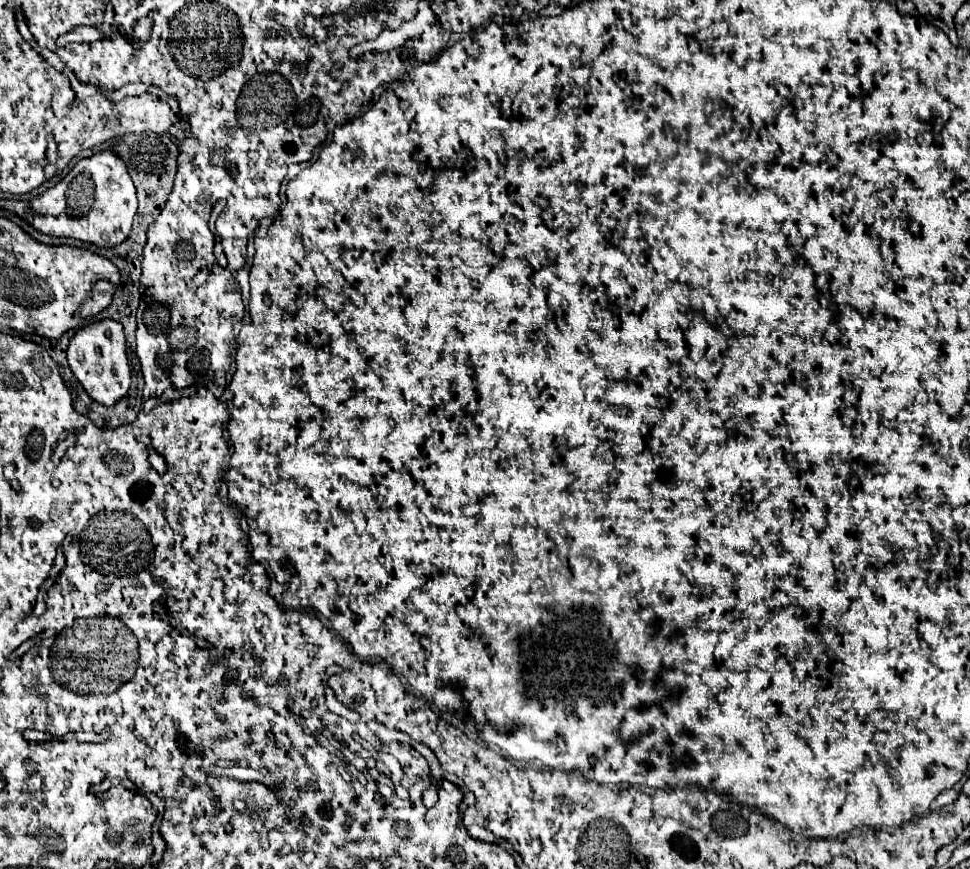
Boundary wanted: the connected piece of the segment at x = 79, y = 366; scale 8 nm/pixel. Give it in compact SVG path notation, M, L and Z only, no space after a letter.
M103 319L99 323L81 327L71 337L71 343L67 349L67 361L69 361L73 375L77 377L77 381L83 385L85 393L93 401L97 401L105 407L113 407L127 395L129 385L131 385L131 367L127 361L125 333L117 321Z

